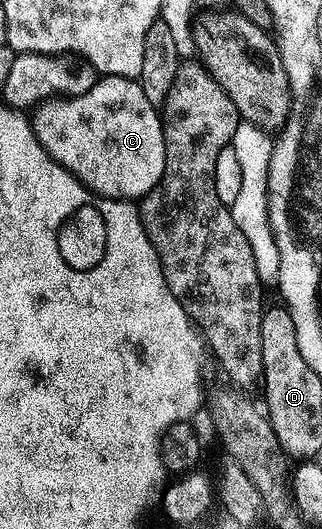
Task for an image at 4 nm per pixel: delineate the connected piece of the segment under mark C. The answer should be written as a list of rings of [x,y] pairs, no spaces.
[[[104,76],[86,93],[49,100],[35,114],[36,141],[46,148],[47,157],[62,164],[93,195],[142,200],[159,187],[166,164],[164,123],[158,107],[146,100],[139,81]]]

